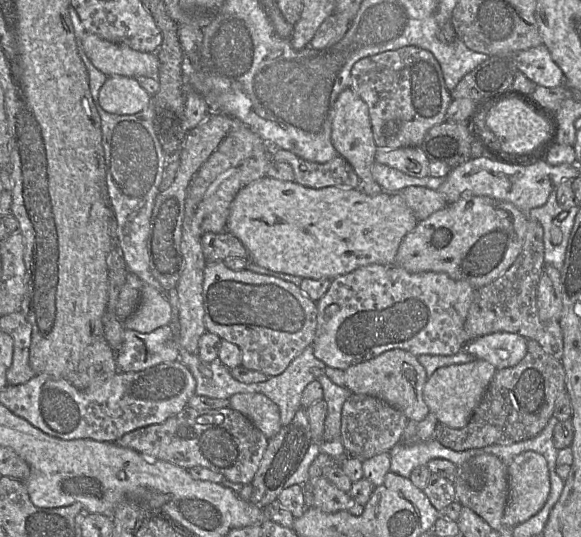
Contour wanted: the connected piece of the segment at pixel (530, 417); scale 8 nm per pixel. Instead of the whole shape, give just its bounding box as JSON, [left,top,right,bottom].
[434,340,565,452]

